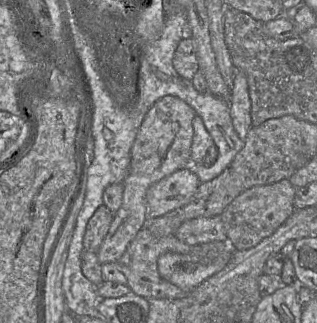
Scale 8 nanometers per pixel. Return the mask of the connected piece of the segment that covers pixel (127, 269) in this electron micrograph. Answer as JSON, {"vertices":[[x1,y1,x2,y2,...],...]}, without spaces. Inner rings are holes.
{"vertices":[[143,227,129,243,125,252,117,261,117,266,125,275,127,285,132,293,145,299,180,300,183,299,187,293,160,276,157,261,162,254,167,252,187,254,192,249,193,246,179,241,174,235,156,237]]}

